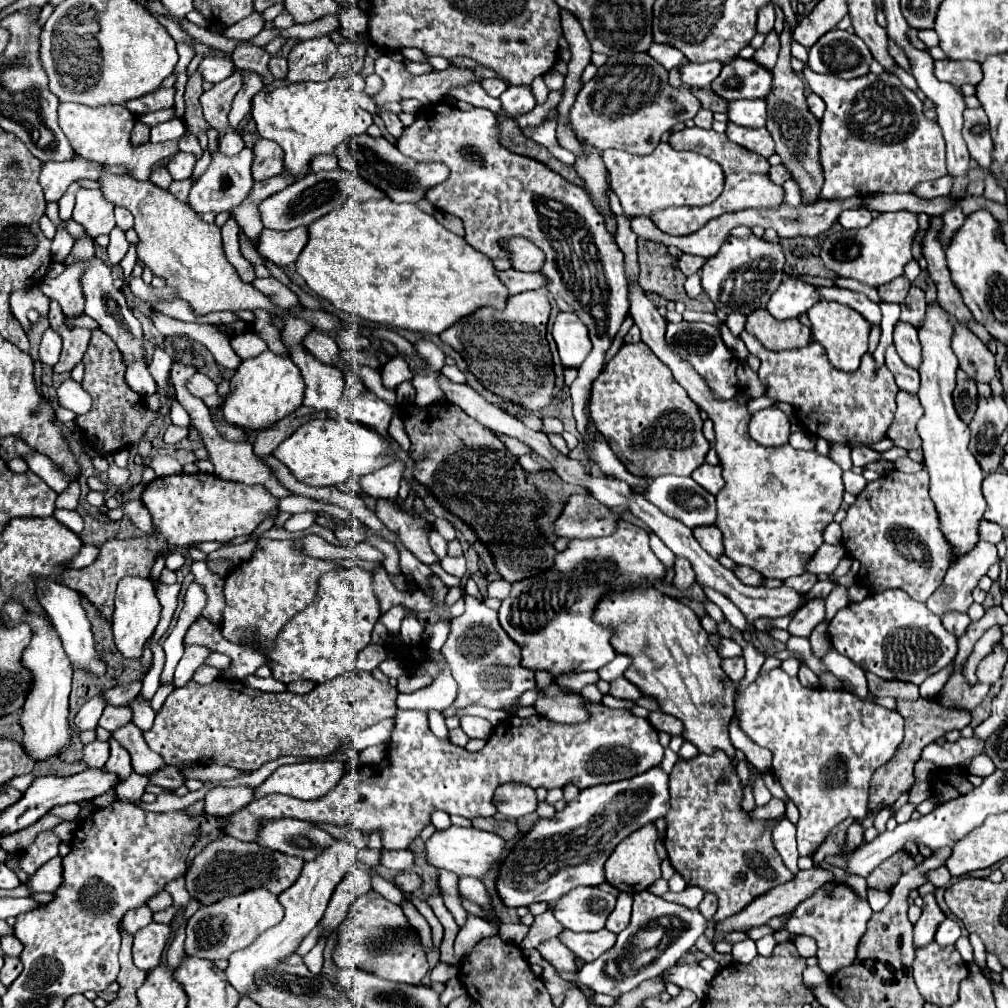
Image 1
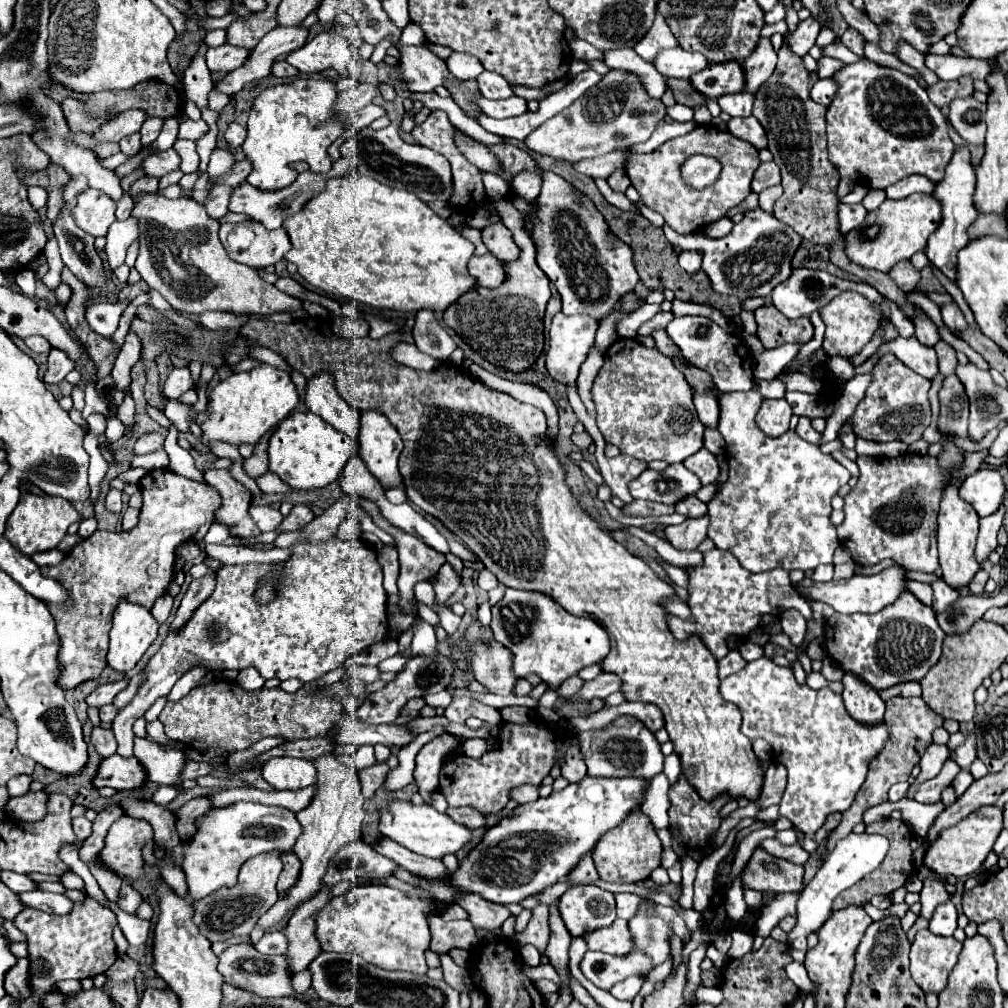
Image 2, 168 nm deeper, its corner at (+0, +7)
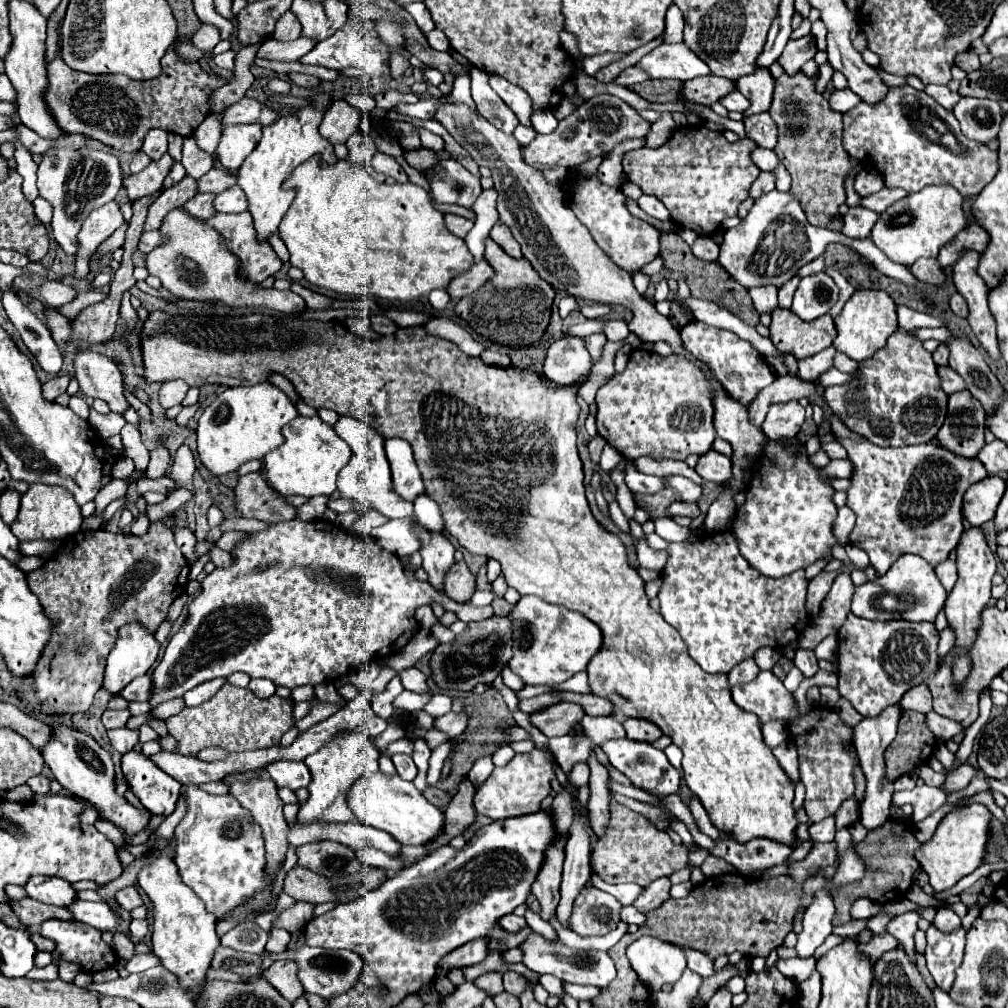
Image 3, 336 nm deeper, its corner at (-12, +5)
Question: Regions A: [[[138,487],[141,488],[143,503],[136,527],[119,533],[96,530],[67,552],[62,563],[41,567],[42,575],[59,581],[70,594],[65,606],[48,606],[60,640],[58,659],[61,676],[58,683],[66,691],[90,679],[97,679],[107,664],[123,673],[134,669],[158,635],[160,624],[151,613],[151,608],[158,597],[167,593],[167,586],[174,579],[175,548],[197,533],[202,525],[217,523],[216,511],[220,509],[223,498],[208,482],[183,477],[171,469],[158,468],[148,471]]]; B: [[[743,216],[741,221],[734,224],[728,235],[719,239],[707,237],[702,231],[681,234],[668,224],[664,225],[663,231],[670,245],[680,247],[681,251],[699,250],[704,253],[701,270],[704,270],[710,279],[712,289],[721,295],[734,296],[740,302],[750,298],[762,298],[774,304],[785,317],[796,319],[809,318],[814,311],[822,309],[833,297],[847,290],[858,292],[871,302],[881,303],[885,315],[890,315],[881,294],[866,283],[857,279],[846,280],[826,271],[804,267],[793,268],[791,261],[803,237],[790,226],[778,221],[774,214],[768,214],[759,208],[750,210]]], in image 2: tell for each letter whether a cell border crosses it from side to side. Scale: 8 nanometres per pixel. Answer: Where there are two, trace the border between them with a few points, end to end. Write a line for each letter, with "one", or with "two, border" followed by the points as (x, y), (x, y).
A: two, border (150, 609), (143, 604), (131, 602), (126, 597), (117, 603), (108, 631), (107, 663)
B: two, border (793, 268), (789, 275), (772, 290), (769, 301)

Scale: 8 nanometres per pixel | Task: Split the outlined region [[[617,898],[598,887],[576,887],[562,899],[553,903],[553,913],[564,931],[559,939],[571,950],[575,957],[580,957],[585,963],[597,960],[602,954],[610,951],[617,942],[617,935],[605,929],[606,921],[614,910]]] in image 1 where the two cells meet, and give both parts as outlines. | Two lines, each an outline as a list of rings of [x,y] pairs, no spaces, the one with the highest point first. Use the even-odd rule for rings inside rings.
[[[576,887],[553,903],[553,913],[564,929],[588,933],[605,929],[617,898],[598,887]]]
[[[565,929],[559,935],[559,939],[574,953],[575,957],[590,963],[610,951],[617,942],[617,935],[607,929],[588,933],[571,932]]]

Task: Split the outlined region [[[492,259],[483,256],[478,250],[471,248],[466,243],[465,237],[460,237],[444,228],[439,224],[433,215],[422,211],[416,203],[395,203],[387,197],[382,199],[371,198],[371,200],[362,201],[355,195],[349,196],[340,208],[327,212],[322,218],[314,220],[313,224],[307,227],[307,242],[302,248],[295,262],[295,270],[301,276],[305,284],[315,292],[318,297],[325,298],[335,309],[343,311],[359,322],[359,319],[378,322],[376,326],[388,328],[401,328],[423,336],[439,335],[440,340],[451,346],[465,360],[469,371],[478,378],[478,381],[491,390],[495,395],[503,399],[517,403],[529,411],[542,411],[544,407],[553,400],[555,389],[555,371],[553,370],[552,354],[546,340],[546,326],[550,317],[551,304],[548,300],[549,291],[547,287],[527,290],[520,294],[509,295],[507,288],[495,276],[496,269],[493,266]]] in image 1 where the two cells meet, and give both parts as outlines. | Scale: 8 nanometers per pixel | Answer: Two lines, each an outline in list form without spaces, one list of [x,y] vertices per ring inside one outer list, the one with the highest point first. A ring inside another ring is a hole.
[[[355,195],[349,196],[348,200],[344,201],[344,205],[340,208],[327,212],[322,218],[314,220],[313,224],[307,227],[307,242],[302,248],[302,252],[298,255],[295,262],[295,270],[301,276],[305,284],[315,292],[318,297],[325,298],[335,309],[343,311],[359,322],[359,319],[370,320],[370,322],[378,322],[376,326],[384,326],[388,328],[401,328],[415,333],[420,333],[423,336],[439,335],[444,332],[445,328],[450,328],[451,324],[458,322],[463,316],[469,316],[475,309],[481,307],[494,307],[503,309],[506,307],[506,299],[509,296],[507,288],[495,276],[496,269],[493,266],[492,259],[483,256],[478,250],[471,248],[470,244],[466,243],[465,237],[460,237],[444,228],[439,224],[433,215],[422,211],[416,203],[395,203],[387,197],[382,199],[371,198],[371,200],[362,201],[356,198]]]
[[[547,287],[509,295],[506,307],[481,307],[463,316],[439,334],[465,360],[478,381],[503,399],[517,403],[529,411],[542,411],[553,400],[555,371],[546,340],[546,326],[551,304]]]

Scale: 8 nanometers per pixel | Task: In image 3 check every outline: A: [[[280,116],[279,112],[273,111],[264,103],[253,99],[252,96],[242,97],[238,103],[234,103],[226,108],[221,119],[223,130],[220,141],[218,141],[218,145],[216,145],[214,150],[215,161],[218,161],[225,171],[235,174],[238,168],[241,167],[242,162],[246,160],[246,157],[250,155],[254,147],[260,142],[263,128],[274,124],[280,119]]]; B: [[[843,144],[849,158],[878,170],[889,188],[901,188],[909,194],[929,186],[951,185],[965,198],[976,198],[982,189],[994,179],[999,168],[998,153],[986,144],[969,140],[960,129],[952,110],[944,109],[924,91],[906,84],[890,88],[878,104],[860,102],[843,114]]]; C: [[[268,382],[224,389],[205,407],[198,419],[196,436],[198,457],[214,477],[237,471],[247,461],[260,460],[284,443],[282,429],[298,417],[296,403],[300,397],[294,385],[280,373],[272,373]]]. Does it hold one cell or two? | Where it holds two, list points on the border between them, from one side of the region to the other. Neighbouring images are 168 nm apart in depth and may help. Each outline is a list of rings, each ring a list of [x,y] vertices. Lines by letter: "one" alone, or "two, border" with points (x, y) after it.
A: two, border (223, 128), (237, 123), (258, 123), (262, 128)
B: one
C: two, border (268, 382), (277, 386), (294, 405)

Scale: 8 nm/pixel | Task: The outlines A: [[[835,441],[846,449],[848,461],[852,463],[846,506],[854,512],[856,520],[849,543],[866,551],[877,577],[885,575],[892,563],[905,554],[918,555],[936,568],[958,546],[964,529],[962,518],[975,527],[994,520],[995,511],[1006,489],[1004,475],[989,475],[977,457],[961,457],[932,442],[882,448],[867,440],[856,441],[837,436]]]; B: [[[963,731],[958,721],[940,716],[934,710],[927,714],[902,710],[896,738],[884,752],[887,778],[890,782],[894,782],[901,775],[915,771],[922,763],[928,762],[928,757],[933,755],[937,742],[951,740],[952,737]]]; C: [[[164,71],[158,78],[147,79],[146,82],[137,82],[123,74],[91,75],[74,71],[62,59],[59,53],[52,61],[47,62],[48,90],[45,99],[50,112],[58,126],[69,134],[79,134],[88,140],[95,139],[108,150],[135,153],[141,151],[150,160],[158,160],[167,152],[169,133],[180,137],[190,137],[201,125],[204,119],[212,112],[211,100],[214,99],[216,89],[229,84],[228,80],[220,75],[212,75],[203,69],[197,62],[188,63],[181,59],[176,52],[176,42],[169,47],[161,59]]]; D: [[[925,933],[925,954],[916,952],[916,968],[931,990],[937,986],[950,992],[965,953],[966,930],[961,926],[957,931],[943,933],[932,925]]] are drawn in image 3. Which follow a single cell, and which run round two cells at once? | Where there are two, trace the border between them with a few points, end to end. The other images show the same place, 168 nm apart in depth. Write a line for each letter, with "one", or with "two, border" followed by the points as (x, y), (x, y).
A: two, border (989, 475), (974, 482), (963, 493), (961, 505), (961, 514), (963, 516)
B: two, border (925, 714), (925, 724), (937, 741)
C: two, border (168, 133), (162, 128), (152, 128), (143, 137), (141, 149)
D: two, border (925, 954), (927, 970), (937, 985)

